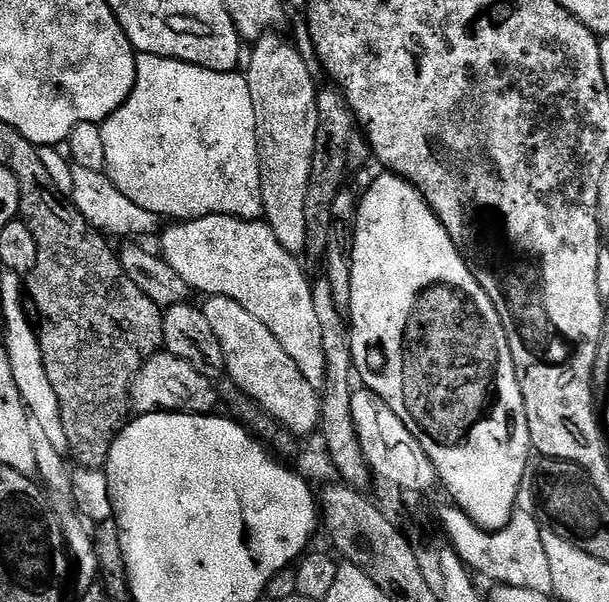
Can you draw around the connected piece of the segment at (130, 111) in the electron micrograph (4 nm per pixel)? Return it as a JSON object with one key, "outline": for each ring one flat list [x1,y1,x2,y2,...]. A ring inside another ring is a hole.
{"outline":[[139,54,135,60,135,87,133,92,101,123,103,139,105,140,105,171,107,177,133,200,145,208,145,212,153,212,163,220,191,221,204,218,207,215,223,214,233,215,247,221,256,221,262,217,263,197,261,196,260,156,259,141,256,136,256,113,253,109,253,98,249,93,249,84,246,77,238,71,217,72,203,66,189,64,188,62,176,63,172,58,162,58,156,54]]}

